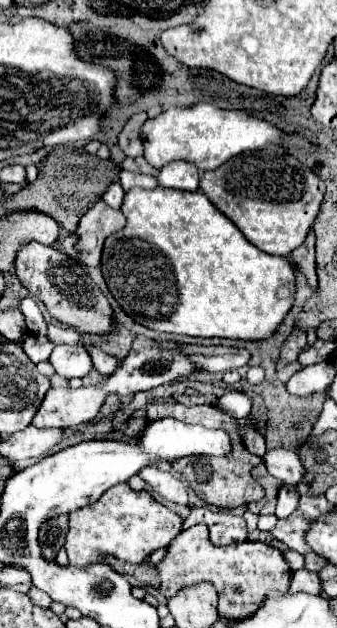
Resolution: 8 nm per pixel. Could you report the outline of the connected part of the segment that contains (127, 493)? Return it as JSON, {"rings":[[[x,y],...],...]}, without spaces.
{"rings":[[[117,484],[109,488],[95,504],[83,506],[69,514],[69,532],[65,542],[69,564],[83,568],[93,562],[103,562],[101,556],[105,554],[139,564],[155,550],[167,546],[171,538],[181,532],[181,522],[181,516],[159,504],[149,492],[135,492],[129,484]]]}

